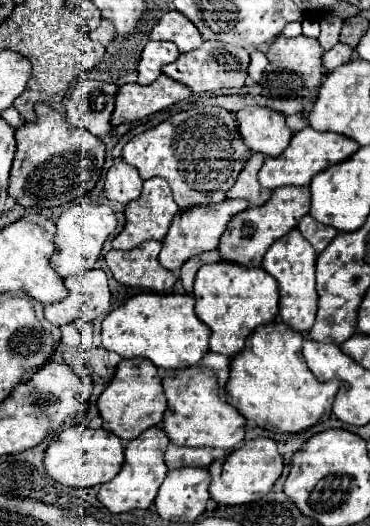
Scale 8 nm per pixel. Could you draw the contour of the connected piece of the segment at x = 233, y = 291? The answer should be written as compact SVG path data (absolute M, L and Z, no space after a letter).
M221 260L199 268L193 284L195 314L211 328L211 350L233 358L243 350L247 336L279 314L279 284L263 268L243 268Z

